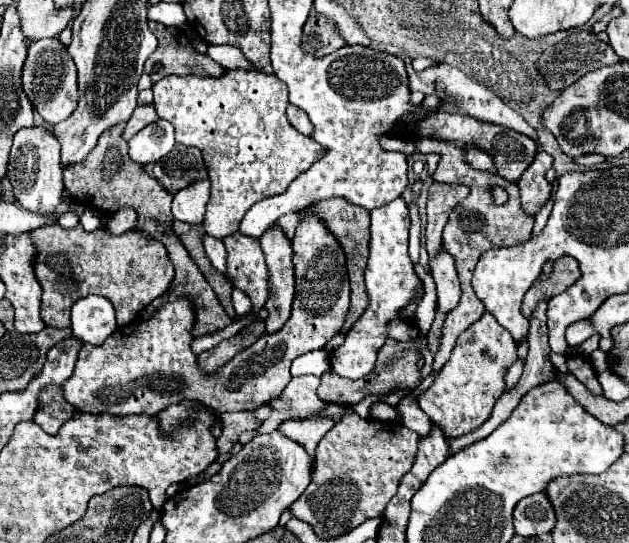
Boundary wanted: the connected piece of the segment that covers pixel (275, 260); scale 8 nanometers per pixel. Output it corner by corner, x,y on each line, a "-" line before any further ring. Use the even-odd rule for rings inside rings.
271,225
265,235
261,235
261,249
267,259
269,267
269,283
271,283
271,297
265,305
269,311
267,333
277,333
291,315
291,303
293,303
293,289
295,289
295,275
293,275
293,263
291,263
291,241
285,237
285,233

